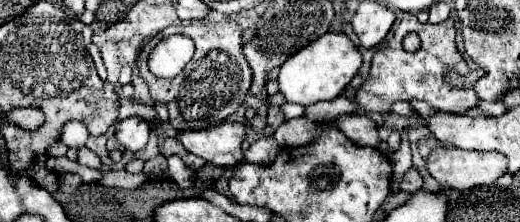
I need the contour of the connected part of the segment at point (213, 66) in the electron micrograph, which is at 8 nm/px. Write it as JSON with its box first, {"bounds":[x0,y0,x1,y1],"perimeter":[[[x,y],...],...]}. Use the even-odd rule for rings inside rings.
{"bounds":[138,21,250,131],"perimeter":[[[220,21],[220,23],[182,23],[182,25],[172,25],[166,27],[164,31],[160,31],[158,35],[154,35],[150,41],[146,41],[144,49],[138,53],[138,69],[140,75],[146,79],[148,87],[154,89],[152,99],[154,101],[170,101],[168,113],[170,119],[168,123],[176,129],[176,131],[186,131],[186,129],[204,129],[206,125],[214,125],[220,123],[224,119],[228,119],[246,99],[248,89],[250,89],[250,67],[246,65],[244,57],[242,57],[242,27],[236,21]],[[172,33],[184,33],[188,37],[194,39],[196,43],[196,53],[192,57],[192,61],[184,67],[184,71],[174,77],[174,79],[158,79],[150,73],[146,59],[150,49],[164,37],[172,35]]]}

